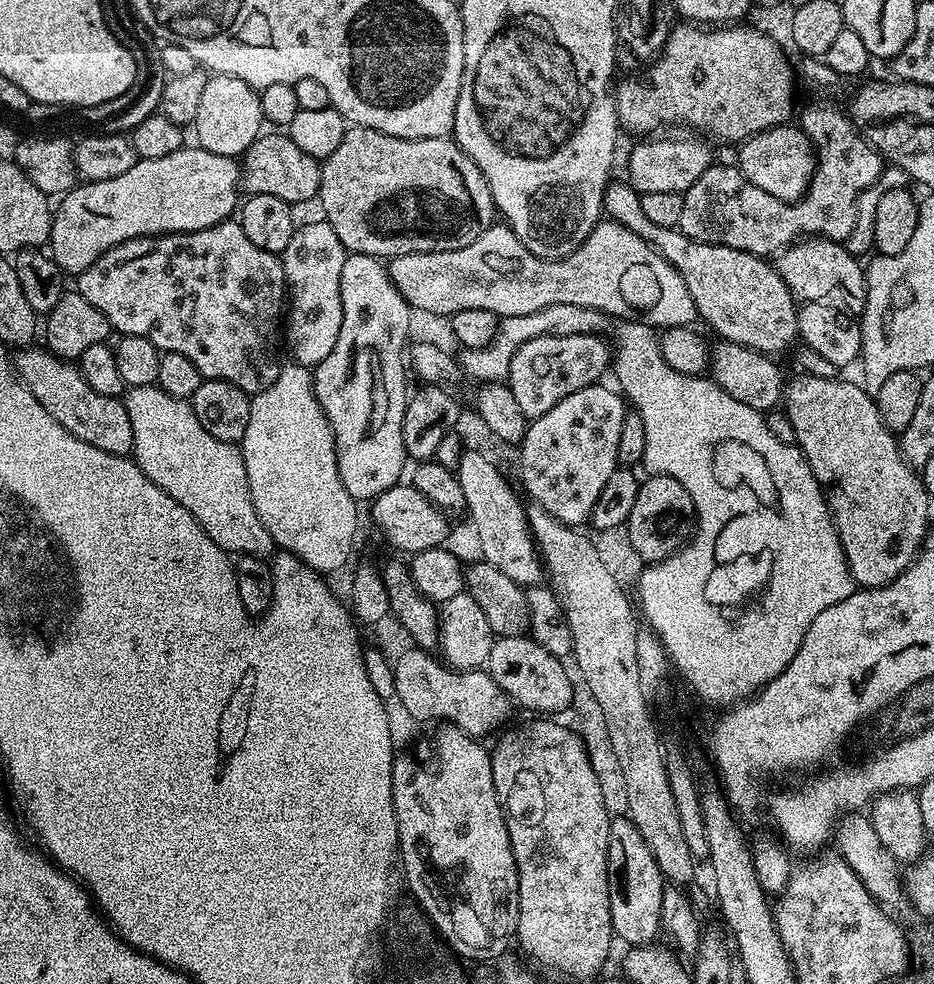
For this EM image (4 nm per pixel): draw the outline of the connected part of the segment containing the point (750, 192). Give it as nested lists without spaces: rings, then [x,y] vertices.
[[[816,100],[813,104],[806,105],[801,112],[799,109],[798,126],[812,140],[816,153],[816,168],[812,171],[812,179],[799,199],[789,202],[774,198],[766,194],[766,190],[758,190],[758,186],[754,186],[740,173],[739,167],[732,165],[731,168],[728,164],[716,162],[705,170],[702,178],[694,182],[694,186],[690,186],[682,194],[684,201],[682,218],[678,225],[680,232],[694,242],[730,246],[765,258],[783,252],[788,245],[796,243],[801,238],[847,241],[850,230],[854,230],[856,203],[860,193],[865,192],[883,174],[886,161],[873,144],[860,133],[859,128],[852,125],[849,113],[844,110],[840,112],[839,106],[832,100]]]

